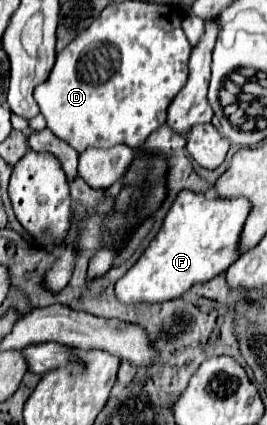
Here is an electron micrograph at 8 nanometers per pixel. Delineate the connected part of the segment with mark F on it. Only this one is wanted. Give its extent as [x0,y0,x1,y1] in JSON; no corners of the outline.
[115,191,251,303]

